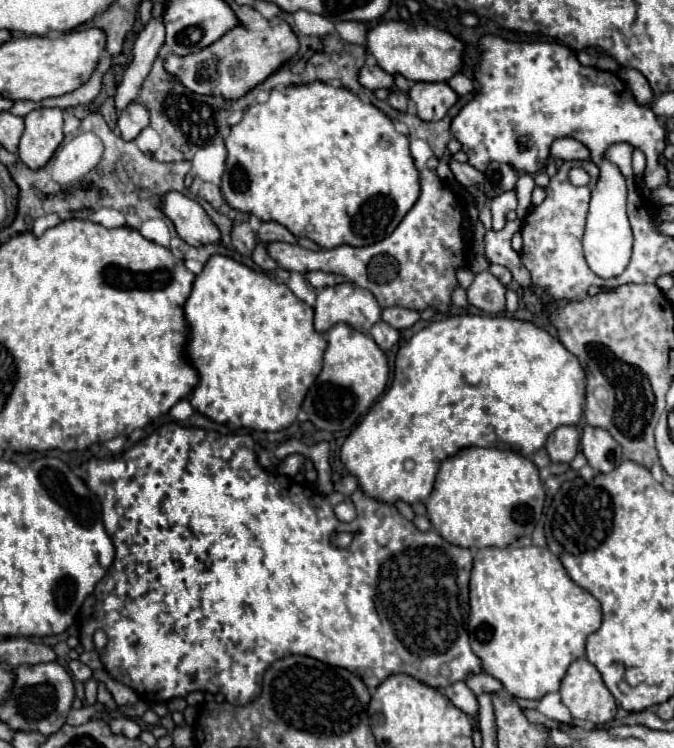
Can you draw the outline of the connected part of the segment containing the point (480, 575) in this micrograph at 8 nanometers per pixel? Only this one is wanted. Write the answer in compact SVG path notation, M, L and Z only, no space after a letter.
M535 545L519 547L519 549L515 549L515 547L505 547L505 549L487 547L487 549L479 549L477 555L475 555L473 571L471 571L471 599L469 599L469 607L471 607L471 613L469 613L469 629L467 631L469 631L469 639L471 639L471 649L483 663L483 671L493 675L495 679L499 679L511 695L521 697L521 699L541 699L543 695L547 695L551 691L559 691L559 683L561 683L567 667L575 659L585 657L585 641L587 641L587 637L601 627L601 605L599 605L599 601L587 589L583 589L583 587L579 587L577 583L571 581L571 577L565 573L565 567L561 565L557 555L553 555L545 547L535 547Z

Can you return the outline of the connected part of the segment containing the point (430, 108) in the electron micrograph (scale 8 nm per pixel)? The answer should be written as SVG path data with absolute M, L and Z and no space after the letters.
M415 83L409 91L417 117L423 121L441 119L455 105L457 93L447 83Z

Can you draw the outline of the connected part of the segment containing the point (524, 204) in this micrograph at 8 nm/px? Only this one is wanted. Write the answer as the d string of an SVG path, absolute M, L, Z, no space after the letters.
M521 173L519 179L517 179L517 185L515 185L515 193L517 193L517 217L523 221L531 209L531 191L535 189L535 183L533 183L533 177L531 175L525 175Z

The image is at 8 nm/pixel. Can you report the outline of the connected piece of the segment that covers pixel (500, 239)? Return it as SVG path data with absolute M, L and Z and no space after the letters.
M515 219L515 221L509 221L505 225L503 231L485 231L485 257L491 261L491 263L497 263L497 265L505 265L511 273L513 273L513 279L521 285L521 287L533 287L531 283L531 273L523 267L521 259L519 259L519 253L515 253L511 249L511 237L521 229L521 221Z

